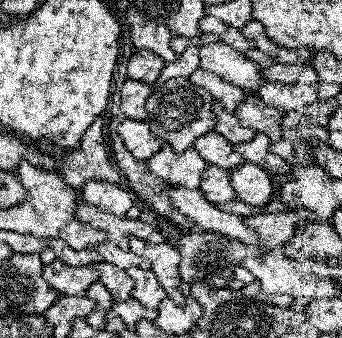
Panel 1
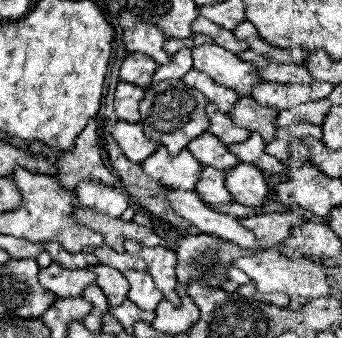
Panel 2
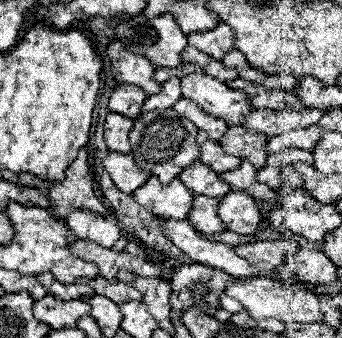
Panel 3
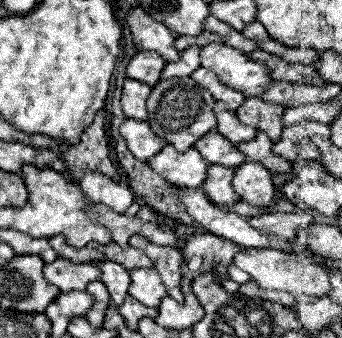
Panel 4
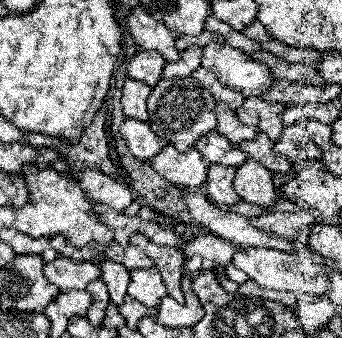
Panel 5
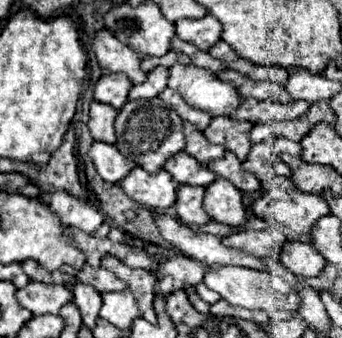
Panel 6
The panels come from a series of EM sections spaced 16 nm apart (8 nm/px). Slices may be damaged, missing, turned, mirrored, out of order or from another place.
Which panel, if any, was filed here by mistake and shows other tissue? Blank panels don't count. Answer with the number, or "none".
none

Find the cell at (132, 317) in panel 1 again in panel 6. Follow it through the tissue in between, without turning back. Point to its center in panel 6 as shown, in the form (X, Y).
(105, 333)

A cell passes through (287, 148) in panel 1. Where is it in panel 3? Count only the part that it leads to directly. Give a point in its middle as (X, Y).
(271, 176)

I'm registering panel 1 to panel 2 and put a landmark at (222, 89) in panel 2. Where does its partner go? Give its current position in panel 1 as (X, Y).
(229, 88)

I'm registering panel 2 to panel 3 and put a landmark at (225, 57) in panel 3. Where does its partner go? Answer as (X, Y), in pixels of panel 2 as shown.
(237, 29)

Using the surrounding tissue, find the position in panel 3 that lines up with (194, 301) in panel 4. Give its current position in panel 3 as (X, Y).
(185, 332)

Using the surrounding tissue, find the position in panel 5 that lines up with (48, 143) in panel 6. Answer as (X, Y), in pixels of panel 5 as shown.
(80, 119)

